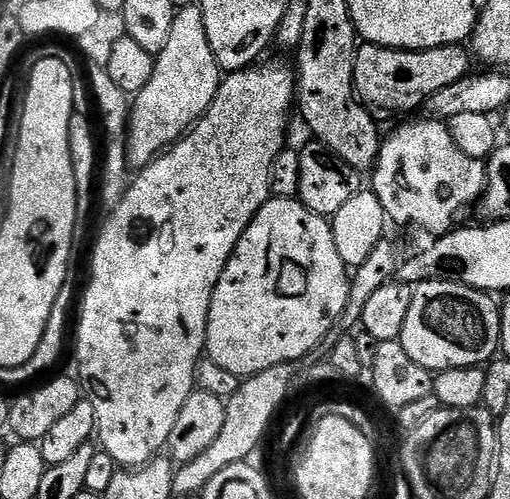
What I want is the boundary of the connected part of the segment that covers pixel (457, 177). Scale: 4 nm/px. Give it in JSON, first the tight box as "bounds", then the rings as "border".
{"bounds":[369,117,487,237],"border":[[[419,117],[408,118],[388,135],[386,132],[379,144],[379,160],[375,162],[369,187],[374,191],[377,201],[381,201],[381,209],[385,209],[392,224],[420,227],[421,230],[428,231],[431,237],[443,236],[456,226],[455,218],[466,207],[471,207],[474,203],[476,206],[482,200],[483,190],[487,188],[487,165],[484,160],[469,157],[461,153],[461,149],[457,149],[451,128],[444,120],[438,117],[415,118]]]}

